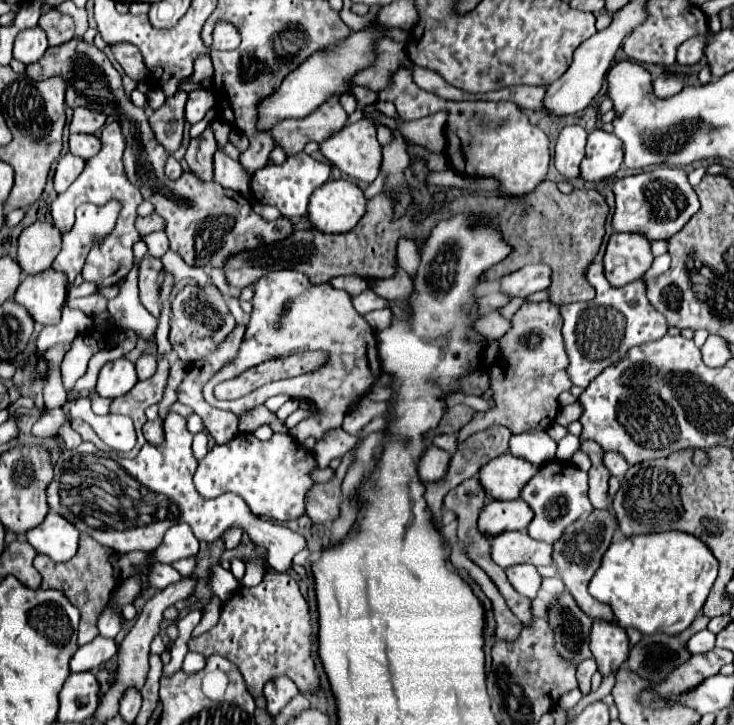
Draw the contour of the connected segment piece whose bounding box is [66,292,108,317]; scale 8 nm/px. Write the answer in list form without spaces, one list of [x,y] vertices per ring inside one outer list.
[[[95,292],[94,294],[83,298],[77,298],[72,302],[70,302],[70,299],[67,299],[66,301],[66,305],[69,308],[80,309],[90,317],[97,316],[106,311],[107,304],[108,300],[99,292]]]

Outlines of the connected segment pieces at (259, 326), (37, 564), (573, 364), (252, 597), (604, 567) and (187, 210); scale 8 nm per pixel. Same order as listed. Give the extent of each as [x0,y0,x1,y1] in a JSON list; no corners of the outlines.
[[202,270,382,444],[34,534,114,646],[560,260,668,388],[188,572,320,698],[590,530,718,634],[126,128,292,268]]

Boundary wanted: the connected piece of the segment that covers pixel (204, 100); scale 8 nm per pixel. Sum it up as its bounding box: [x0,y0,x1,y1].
[186,90,216,124]

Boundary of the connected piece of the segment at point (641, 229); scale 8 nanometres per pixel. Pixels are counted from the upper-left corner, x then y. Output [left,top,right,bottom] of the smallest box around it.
[612,166,700,242]

